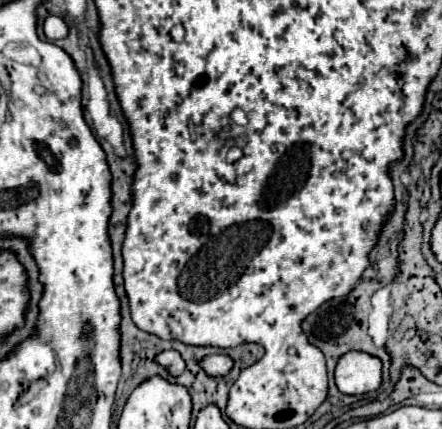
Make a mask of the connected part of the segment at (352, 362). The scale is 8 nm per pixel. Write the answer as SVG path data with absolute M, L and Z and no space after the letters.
M347 353L335 369L335 383L341 393L361 395L381 385L381 361L367 353Z

